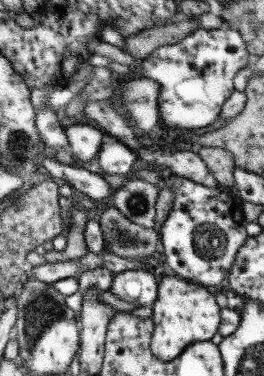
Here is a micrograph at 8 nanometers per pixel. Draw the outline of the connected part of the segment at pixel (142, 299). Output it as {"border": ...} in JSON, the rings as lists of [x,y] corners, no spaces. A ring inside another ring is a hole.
{"border":[[[125,270],[114,274],[107,291],[125,302],[134,302],[136,306],[149,304],[157,294],[155,276],[143,270]]]}

